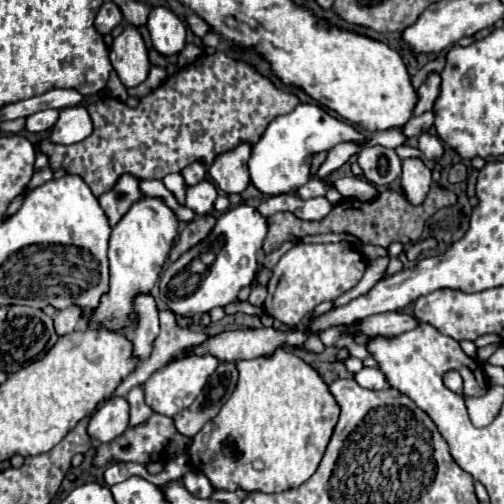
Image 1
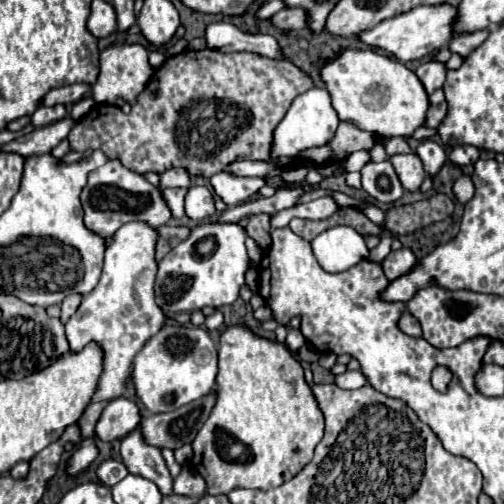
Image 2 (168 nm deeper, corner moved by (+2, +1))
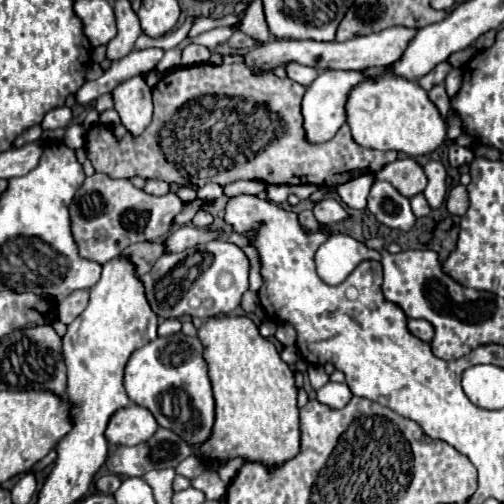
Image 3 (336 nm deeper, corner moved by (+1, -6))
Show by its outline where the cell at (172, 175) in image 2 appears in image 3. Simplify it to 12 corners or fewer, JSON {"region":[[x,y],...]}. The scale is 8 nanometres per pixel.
{"region":[[146,180],[144,192],[164,196],[168,184],[162,180]]}

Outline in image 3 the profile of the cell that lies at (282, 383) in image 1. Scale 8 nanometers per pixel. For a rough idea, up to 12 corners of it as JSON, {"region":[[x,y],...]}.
{"region":[[248,316],[198,328],[204,460],[298,454],[294,374]]}

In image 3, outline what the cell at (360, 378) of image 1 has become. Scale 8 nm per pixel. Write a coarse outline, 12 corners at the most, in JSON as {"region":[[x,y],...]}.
{"region":[[328,382],[316,392],[316,400],[334,410],[352,398],[350,388]]}

